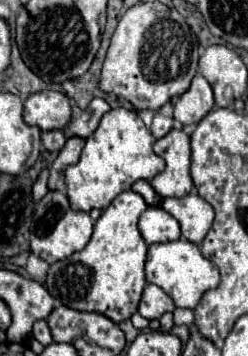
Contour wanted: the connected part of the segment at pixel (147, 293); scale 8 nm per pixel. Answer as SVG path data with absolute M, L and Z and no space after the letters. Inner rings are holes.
M147 284L143 288L143 296L139 300L139 306L137 306L137 312L147 318L147 320L153 320L153 318L161 318L165 312L173 312L175 310L175 304L173 300L155 284Z

